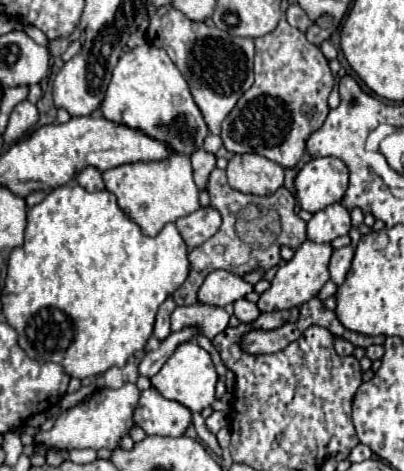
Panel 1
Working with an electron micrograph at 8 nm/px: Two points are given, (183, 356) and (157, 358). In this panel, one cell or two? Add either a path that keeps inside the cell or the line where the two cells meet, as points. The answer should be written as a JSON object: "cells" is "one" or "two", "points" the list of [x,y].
{"cells":"two","points":[[151,379],[161,370],[163,364],[169,360],[179,344],[188,342],[194,337],[197,338]]}

